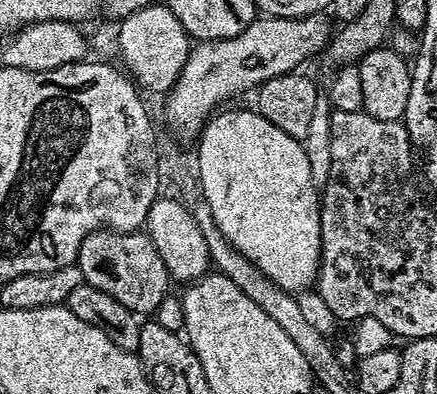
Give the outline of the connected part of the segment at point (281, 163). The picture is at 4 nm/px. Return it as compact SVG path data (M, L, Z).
M254 109L226 110L216 113L197 139L197 181L201 197L209 204L213 220L217 220L217 228L221 228L225 240L273 280L273 284L292 292L310 290L319 276L321 190L313 184L303 143L293 136L285 136L281 128L273 128L273 124Z

